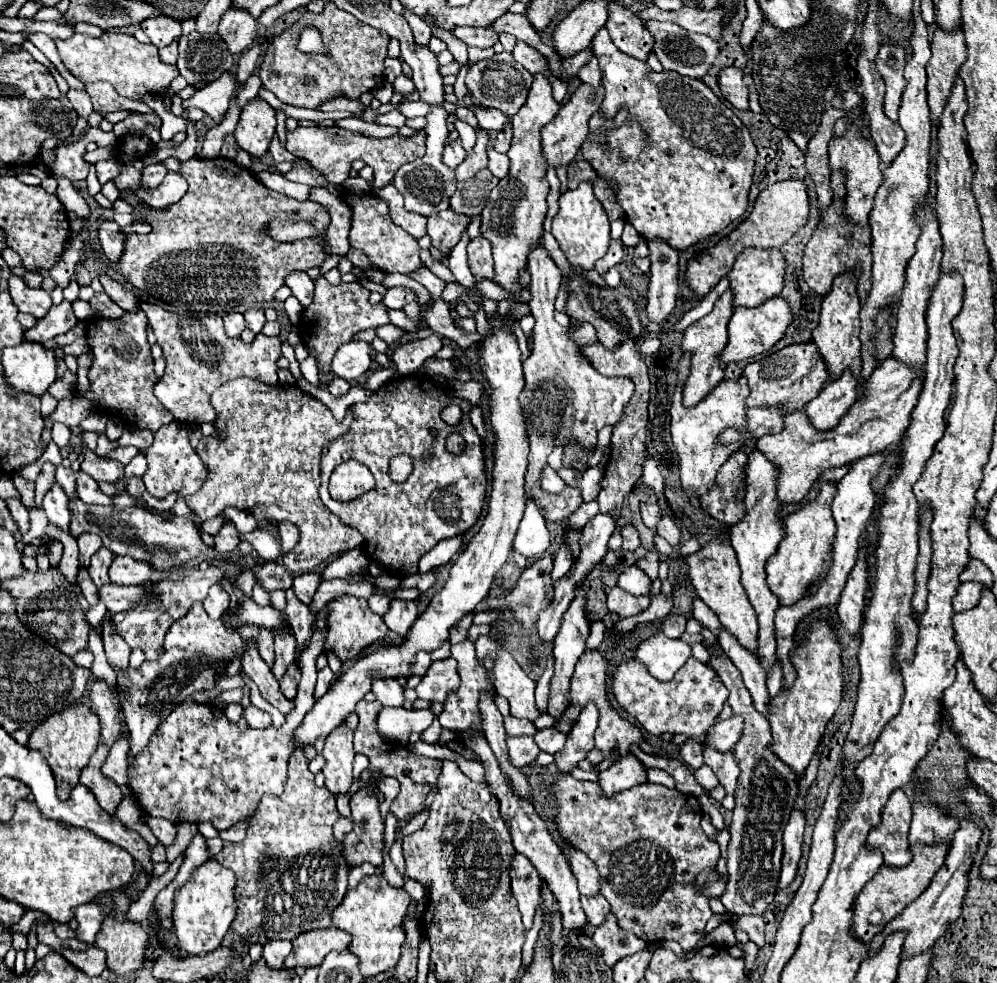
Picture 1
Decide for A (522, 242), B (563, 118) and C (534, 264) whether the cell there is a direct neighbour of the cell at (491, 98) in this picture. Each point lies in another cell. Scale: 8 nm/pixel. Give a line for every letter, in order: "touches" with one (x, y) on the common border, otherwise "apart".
A: touches (525, 98)
B: apart
C: apart

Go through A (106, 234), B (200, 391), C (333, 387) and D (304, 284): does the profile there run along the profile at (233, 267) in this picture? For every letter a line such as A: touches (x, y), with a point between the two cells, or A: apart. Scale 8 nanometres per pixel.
A: touches (122, 251)
B: touches (186, 315)
C: apart
D: touches (291, 274)

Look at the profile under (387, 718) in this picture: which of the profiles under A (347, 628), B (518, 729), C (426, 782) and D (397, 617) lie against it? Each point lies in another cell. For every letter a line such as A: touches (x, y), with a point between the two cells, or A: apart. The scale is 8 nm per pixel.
A: apart
B: apart
C: touches (383, 736)
D: apart

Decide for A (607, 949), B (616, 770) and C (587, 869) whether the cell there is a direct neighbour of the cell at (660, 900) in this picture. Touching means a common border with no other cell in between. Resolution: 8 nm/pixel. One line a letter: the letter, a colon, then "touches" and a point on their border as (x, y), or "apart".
A: touches (629, 930)
B: touches (618, 791)
C: touches (591, 861)

